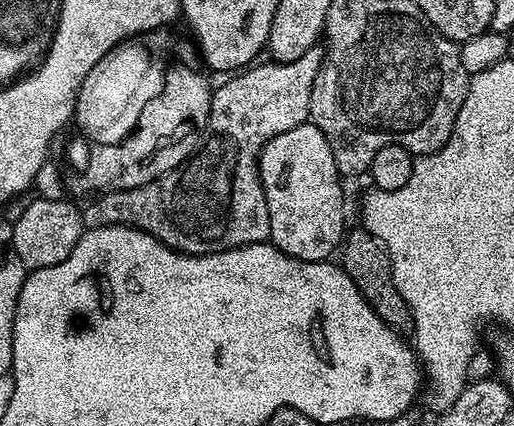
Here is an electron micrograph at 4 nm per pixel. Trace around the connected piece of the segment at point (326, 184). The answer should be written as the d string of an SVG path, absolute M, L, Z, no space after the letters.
M307 120L302 122L296 128L288 128L288 132L280 132L280 136L276 136L272 140L268 140L266 147L262 149L262 154L258 157L258 175L262 178L262 187L266 193L268 200L268 216L270 217L270 236L269 241L277 246L279 250L285 252L288 256L299 258L305 262L324 262L331 257L330 253L337 251L344 241L344 229L346 218L342 215L342 182L338 169L336 168L336 160L332 160L332 148L328 144L328 140L324 140L324 132L320 132L320 128L316 128L313 122Z

